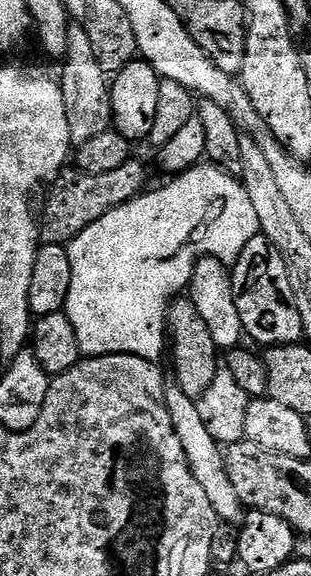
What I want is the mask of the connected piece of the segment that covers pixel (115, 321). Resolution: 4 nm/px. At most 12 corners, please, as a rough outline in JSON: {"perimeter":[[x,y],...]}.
{"perimeter":[[172,176],[66,246],[80,354],[165,357],[196,261],[260,236],[242,180]]}

